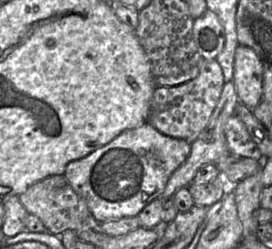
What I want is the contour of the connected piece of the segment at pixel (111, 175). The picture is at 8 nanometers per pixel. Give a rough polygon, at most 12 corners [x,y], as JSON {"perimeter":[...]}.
{"perimeter":[[145,122],[64,176],[99,223],[162,196],[191,143]]}

